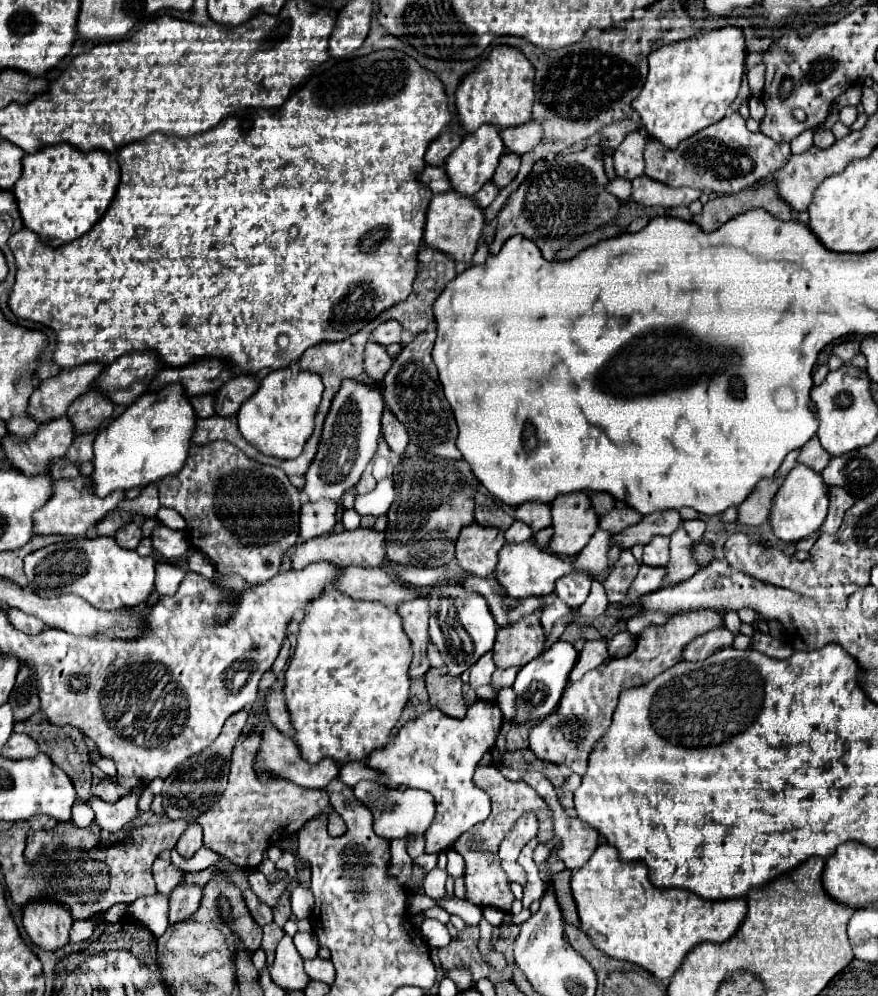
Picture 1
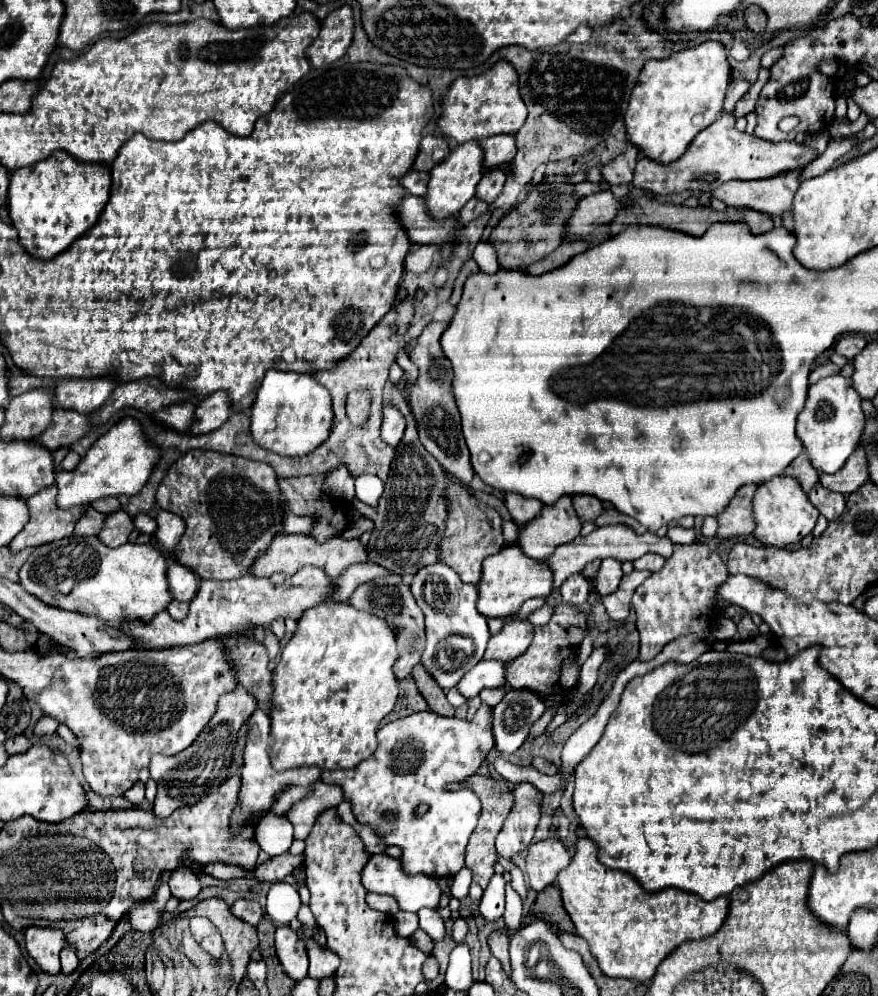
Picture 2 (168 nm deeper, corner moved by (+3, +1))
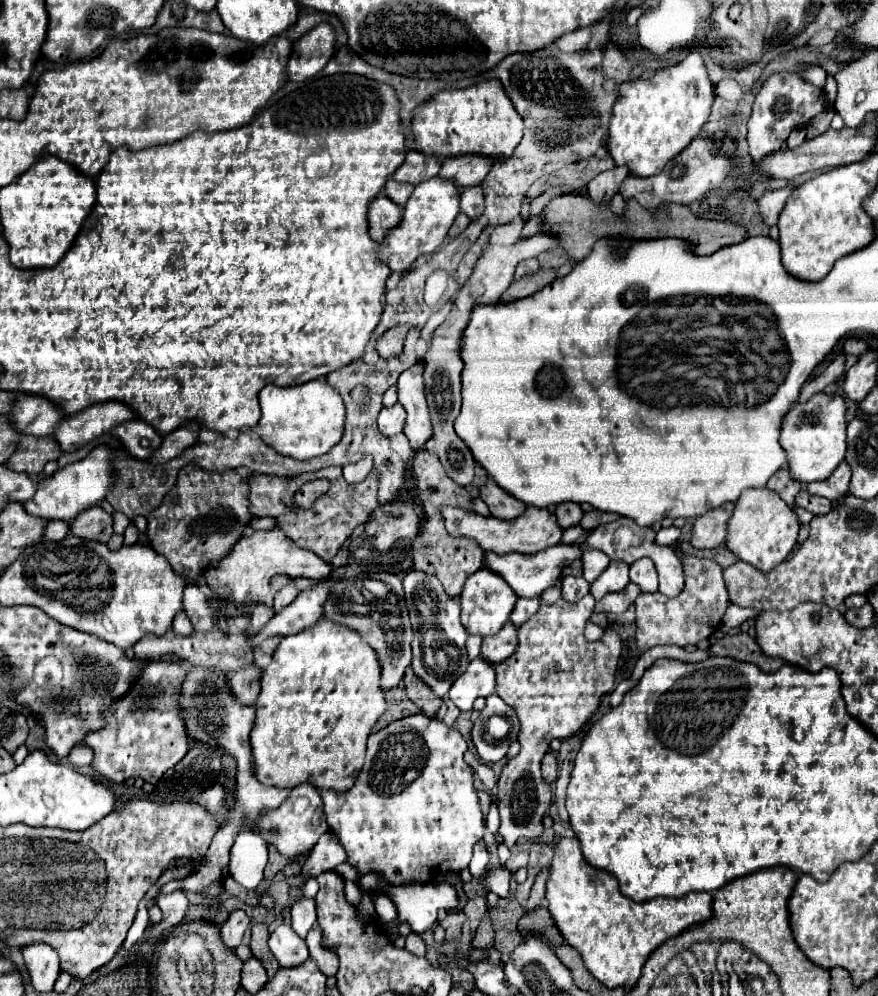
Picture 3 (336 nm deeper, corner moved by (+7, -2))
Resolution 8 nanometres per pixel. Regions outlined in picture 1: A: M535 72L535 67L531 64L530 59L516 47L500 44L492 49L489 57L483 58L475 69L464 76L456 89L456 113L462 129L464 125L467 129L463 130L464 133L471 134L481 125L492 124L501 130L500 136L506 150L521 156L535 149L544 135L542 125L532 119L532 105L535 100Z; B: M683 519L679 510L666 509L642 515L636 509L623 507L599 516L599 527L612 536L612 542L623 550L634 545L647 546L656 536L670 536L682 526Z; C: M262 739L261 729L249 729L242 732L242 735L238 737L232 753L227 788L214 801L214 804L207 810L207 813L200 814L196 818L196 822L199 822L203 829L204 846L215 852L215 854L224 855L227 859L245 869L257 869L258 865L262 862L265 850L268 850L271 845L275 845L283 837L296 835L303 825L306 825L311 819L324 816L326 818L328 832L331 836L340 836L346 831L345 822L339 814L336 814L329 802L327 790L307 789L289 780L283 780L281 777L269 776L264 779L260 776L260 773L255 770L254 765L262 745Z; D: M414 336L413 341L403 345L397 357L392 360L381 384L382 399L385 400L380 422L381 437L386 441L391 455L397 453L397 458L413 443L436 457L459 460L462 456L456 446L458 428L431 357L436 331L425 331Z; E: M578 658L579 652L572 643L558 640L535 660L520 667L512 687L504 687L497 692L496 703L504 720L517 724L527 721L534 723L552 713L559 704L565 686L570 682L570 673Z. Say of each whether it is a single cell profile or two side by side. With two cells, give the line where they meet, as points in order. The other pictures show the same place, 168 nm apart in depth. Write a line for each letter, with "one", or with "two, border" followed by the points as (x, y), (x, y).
A: two, border (531, 119), (516, 125), (501, 130)
B: two, border (644, 516), (634, 524), (611, 535)
C: one
D: two, border (385, 407), (406, 429), (410, 442)
E: two, border (512, 687), (516, 696), (513, 721)

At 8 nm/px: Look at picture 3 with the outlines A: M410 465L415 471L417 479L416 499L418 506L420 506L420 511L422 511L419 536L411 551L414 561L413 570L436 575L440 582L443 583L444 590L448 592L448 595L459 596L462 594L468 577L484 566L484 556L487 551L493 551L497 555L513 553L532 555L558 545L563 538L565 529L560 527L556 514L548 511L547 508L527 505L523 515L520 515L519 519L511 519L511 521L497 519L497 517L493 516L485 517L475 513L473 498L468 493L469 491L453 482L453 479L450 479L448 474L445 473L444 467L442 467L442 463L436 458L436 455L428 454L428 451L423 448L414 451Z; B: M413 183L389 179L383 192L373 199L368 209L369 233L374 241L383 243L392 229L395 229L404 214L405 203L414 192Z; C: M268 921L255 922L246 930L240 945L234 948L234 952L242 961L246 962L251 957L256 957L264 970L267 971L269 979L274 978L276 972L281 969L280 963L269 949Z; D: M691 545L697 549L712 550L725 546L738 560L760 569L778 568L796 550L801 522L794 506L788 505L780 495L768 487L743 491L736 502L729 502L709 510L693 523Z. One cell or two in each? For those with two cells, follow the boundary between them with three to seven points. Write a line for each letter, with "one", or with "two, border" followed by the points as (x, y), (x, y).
A: two, border (473, 512), (448, 505), (441, 512), (444, 525), (453, 535), (470, 536), (485, 551)
B: two, border (384, 191), (389, 198), (402, 208)
C: two, border (250, 926), (248, 944), (253, 956)
D: two, border (735, 502), (735, 507), (727, 523), (725, 545)

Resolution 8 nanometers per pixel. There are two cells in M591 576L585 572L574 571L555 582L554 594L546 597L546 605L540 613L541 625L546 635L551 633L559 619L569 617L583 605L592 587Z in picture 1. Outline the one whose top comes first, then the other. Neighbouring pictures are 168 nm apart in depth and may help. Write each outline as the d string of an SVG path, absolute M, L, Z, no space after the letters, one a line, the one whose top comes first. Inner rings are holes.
M574 571L559 578L555 582L555 597L564 604L569 605L574 611L583 605L592 587L592 575L585 572Z
M550 594L549 597L546 597L546 605L540 613L540 621L545 634L551 633L559 619L565 619L565 617L569 617L573 612L573 608L564 604L564 601L560 601L558 597L555 597L555 594Z

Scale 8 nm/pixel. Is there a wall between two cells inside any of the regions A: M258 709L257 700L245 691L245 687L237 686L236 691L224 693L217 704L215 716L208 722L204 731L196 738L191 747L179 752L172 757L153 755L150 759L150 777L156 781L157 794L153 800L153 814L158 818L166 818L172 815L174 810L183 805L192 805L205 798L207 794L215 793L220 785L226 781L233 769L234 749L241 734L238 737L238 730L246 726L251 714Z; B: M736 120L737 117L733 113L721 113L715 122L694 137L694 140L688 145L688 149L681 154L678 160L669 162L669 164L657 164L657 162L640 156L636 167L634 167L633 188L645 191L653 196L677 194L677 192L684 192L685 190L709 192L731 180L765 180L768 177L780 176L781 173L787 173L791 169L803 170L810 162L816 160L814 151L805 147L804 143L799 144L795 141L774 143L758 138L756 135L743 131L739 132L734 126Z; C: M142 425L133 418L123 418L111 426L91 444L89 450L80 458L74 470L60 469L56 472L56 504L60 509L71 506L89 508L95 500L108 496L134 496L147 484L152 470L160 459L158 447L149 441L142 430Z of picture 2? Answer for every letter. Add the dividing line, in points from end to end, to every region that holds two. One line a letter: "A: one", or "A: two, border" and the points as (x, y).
A: one
B: one
C: one

